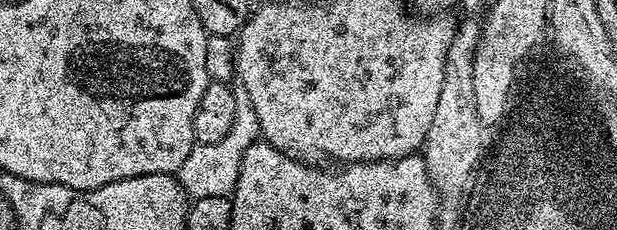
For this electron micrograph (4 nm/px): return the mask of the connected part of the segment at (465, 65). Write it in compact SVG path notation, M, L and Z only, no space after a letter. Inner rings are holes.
M468 19L457 26L452 45L445 58L444 83L441 86L439 104L435 116L428 127L428 135L422 146L422 156L428 169L429 179L435 191L447 202L456 201L467 190L477 163L484 153L484 130L476 109L475 89L473 88L472 65L475 50L481 39L481 22Z

